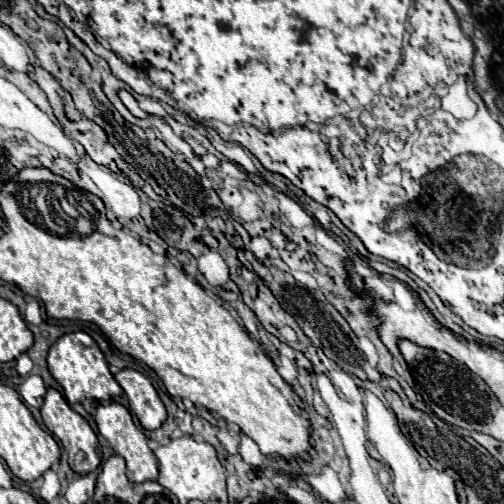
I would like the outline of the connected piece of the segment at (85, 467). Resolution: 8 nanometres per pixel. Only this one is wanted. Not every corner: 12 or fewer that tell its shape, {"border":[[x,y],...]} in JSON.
{"border":[[48,389],[40,413],[46,429],[86,475],[100,465],[96,433]]}

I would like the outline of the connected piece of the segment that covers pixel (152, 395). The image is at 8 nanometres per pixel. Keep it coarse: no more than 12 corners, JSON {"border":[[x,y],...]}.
{"border":[[134,369],[114,377],[144,429],[158,429],[166,409],[148,377]]}

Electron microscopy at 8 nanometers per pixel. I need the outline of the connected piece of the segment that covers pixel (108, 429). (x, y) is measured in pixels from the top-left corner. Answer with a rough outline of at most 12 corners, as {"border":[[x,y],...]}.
{"border":[[120,403],[96,409],[96,427],[124,457],[128,479],[158,477],[148,439]]}

